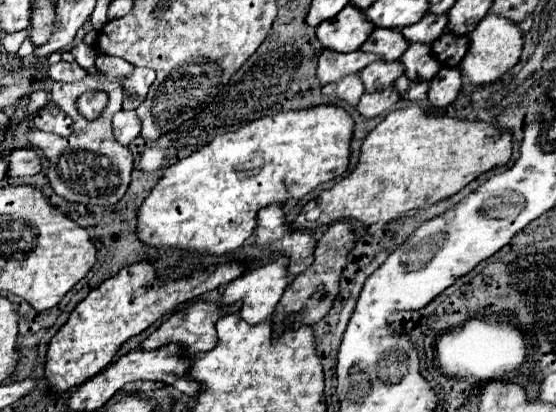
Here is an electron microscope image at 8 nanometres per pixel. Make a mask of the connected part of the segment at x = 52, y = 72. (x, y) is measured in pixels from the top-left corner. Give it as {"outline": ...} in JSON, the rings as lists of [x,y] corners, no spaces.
{"outline":[[[58,61],[54,67],[48,69],[48,75],[56,83],[72,83],[72,81],[80,81],[86,75],[86,71],[78,63]]]}

